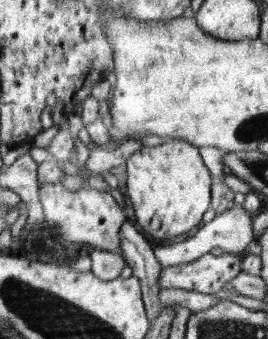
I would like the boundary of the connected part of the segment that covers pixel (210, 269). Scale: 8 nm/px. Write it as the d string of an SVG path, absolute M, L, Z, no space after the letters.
M224 253L215 257L215 255L205 254L199 257L193 263L166 267L160 271L158 284L161 289L184 289L187 292L197 291L199 293L215 294L221 290L224 285L235 279L242 272L242 258L233 253Z

